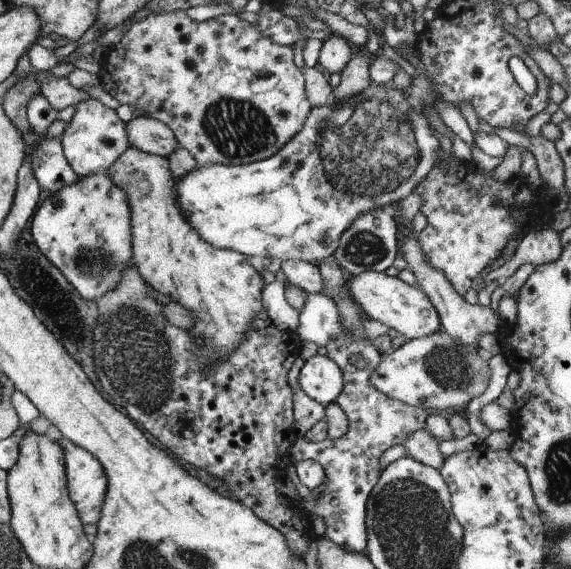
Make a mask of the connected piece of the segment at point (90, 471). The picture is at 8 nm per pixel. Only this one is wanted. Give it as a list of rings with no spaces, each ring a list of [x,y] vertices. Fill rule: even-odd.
[[[68,439],[57,441],[63,452],[66,490],[74,503],[78,519],[84,525],[96,525],[100,519],[102,501],[106,495],[106,475],[94,455],[90,455],[70,443]]]

